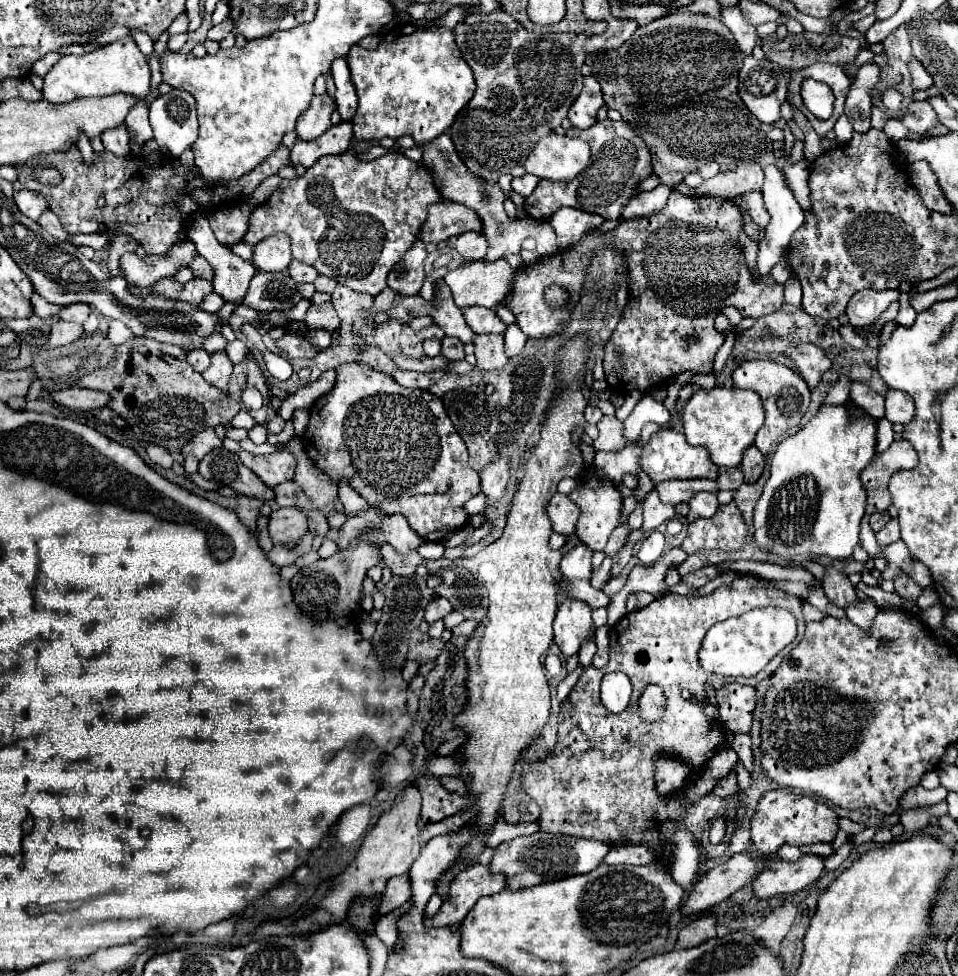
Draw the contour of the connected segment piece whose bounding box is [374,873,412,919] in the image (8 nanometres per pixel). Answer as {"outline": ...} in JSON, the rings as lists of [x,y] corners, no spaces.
{"outline":[[[400,875],[390,879],[390,883],[386,885],[386,893],[382,895],[382,901],[378,905],[378,909],[374,911],[374,919],[392,913],[394,909],[398,909],[400,905],[404,905],[410,899],[412,891],[410,891],[410,875]]]}

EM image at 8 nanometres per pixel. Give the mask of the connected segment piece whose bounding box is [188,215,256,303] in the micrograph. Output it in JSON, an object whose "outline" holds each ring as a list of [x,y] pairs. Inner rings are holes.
{"outline":[[[196,215],[192,219],[188,237],[194,241],[198,253],[202,253],[214,267],[214,291],[222,295],[224,301],[240,303],[240,299],[246,295],[250,279],[256,273],[252,261],[244,261],[242,257],[234,255],[230,247],[220,245],[208,225],[206,215]]]}

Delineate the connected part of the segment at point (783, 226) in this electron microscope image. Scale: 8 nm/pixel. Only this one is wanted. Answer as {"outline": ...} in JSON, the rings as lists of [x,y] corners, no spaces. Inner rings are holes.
{"outline":[[[772,165],[764,167],[764,187],[762,187],[762,197],[764,197],[764,207],[770,213],[770,223],[766,227],[766,237],[760,241],[758,249],[758,271],[760,275],[768,275],[770,269],[786,257],[786,247],[790,241],[790,235],[804,223],[804,211],[800,209],[798,201],[794,199],[792,191],[788,189],[784,175],[780,169],[772,169]]]}

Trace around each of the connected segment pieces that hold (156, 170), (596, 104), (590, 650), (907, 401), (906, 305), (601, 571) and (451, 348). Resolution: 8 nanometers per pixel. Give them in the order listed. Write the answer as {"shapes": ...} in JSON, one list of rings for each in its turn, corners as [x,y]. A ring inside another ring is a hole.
{"shapes":[[[[72,143],[70,149],[38,155],[22,165],[14,165],[18,171],[18,181],[22,187],[42,193],[48,199],[50,209],[60,217],[60,223],[70,233],[100,233],[102,229],[116,231],[122,229],[124,235],[134,237],[148,255],[168,255],[170,247],[184,241],[186,219],[194,213],[216,211],[222,205],[234,205],[248,199],[254,189],[270,175],[276,175],[280,167],[290,163],[290,149],[280,145],[268,159],[258,165],[250,175],[232,181],[210,183],[198,171],[198,167],[186,167],[176,157],[160,157],[158,163],[150,163],[142,155],[116,157],[108,151],[94,153],[94,161],[86,163],[80,149]],[[38,165],[56,167],[62,173],[62,183],[56,187],[44,187],[32,179],[30,171]],[[104,195],[106,207],[98,209],[96,199]],[[216,207],[216,209],[214,209]]],[[[590,75],[584,77],[584,87],[568,111],[568,119],[578,129],[588,129],[596,123],[596,113],[604,105],[600,83]]],[[[592,627],[592,639],[586,641],[586,643],[582,645],[582,649],[580,649],[580,665],[582,665],[582,667],[590,667],[590,661],[592,661],[592,657],[594,657],[594,653],[596,653],[594,629],[596,629],[596,627]]],[[[888,389],[886,393],[886,419],[890,423],[910,423],[914,419],[914,399],[896,389]]],[[[902,293],[900,299],[898,299],[898,301],[900,301],[900,311],[898,311],[896,321],[898,321],[900,325],[912,325],[914,319],[916,319],[916,311],[912,309],[910,299],[912,299],[912,293]]],[[[606,557],[604,561],[602,561],[602,565],[592,573],[592,587],[596,587],[596,589],[602,589],[604,585],[606,585],[606,581],[612,577],[610,575],[610,567],[612,567],[612,561],[610,561],[612,557]]],[[[444,337],[442,339],[442,355],[450,361],[456,361],[456,359],[464,359],[464,345],[460,339],[454,339],[454,337]]]]}

